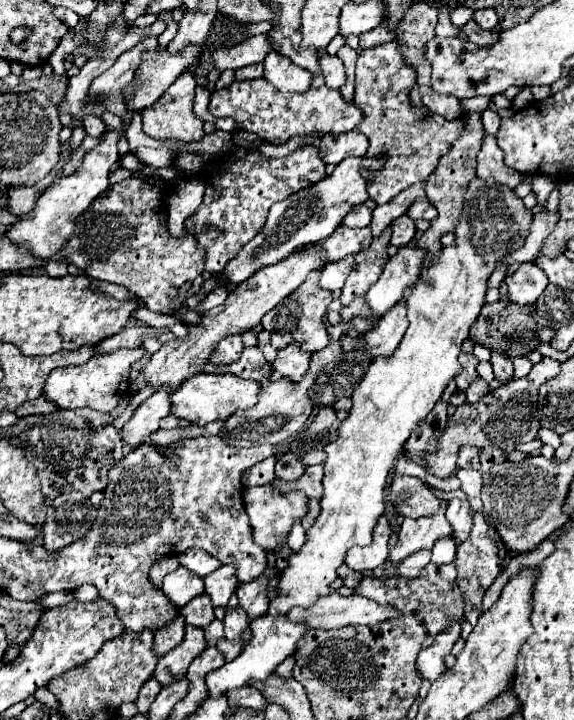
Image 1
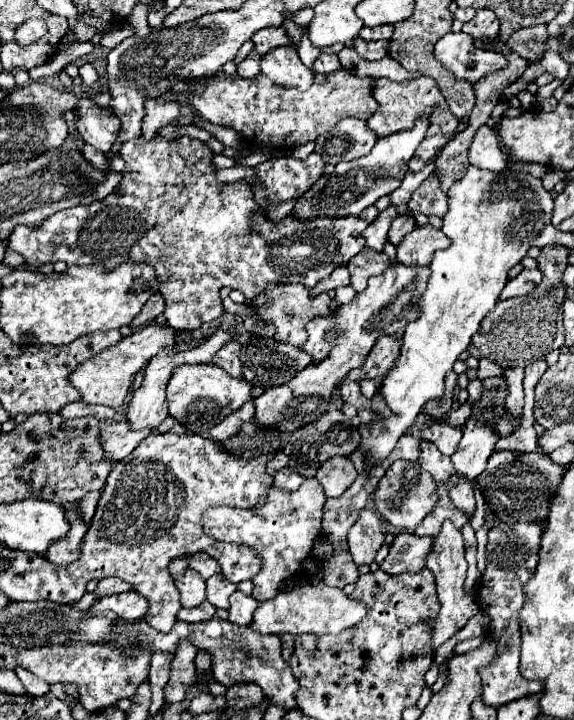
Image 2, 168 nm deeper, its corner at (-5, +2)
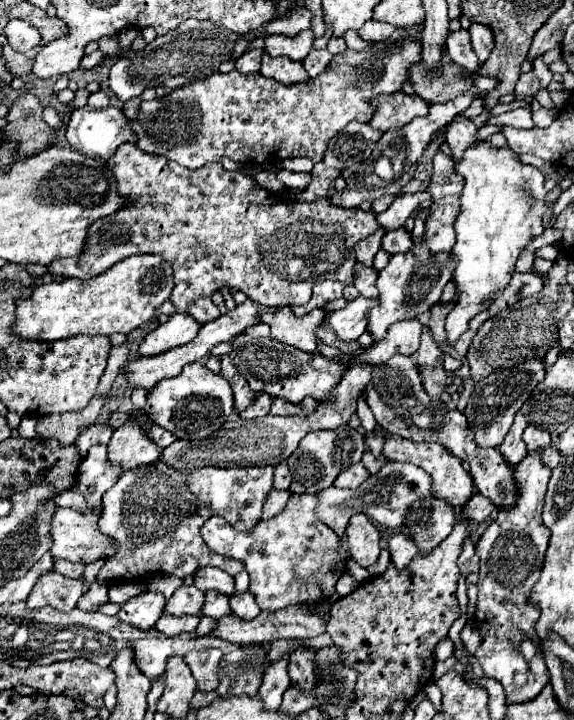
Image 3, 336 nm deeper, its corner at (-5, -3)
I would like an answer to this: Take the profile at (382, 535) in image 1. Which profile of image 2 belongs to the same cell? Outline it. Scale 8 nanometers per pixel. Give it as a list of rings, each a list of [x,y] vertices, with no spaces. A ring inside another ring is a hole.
[[[366,508],[358,510],[358,520],[348,532],[348,546],[356,566],[374,562],[376,552],[384,544],[384,534],[386,534],[386,522],[382,522],[378,514]]]

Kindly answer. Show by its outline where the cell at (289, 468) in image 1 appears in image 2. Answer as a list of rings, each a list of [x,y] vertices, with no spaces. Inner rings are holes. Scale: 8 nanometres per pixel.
[[[286,468],[286,470],[280,470],[276,476],[274,476],[274,484],[272,486],[276,486],[276,488],[280,488],[280,490],[296,490],[300,484],[304,482],[304,478],[300,476],[300,474],[294,474],[294,470],[290,470],[290,468]]]

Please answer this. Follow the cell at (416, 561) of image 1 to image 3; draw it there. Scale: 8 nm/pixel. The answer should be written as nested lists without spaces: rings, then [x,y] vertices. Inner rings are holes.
[[[394,533],[394,535],[390,537],[390,541],[388,541],[388,551],[390,551],[392,563],[394,563],[394,567],[396,567],[398,571],[402,571],[404,567],[408,567],[410,561],[414,559],[414,555],[420,553],[420,551],[418,551],[418,545],[416,545],[410,537],[406,537],[406,535],[402,535],[402,533]]]

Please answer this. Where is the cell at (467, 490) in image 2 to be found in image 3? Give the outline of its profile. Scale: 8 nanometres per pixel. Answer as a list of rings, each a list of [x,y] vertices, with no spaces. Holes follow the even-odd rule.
[[[388,435],[388,441],[384,445],[384,455],[390,461],[408,461],[408,463],[422,467],[434,479],[434,495],[446,503],[452,503],[452,507],[456,507],[456,509],[464,507],[474,495],[474,485],[472,485],[470,473],[460,465],[458,457],[454,457],[450,451],[440,447],[438,443],[416,443],[410,439],[402,439],[398,435]]]

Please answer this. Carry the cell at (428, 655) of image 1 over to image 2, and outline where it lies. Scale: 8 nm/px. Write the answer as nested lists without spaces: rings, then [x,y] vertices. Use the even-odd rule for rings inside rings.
[[[446,520],[438,532],[438,536],[434,536],[434,544],[432,544],[432,552],[426,556],[426,568],[432,570],[432,574],[436,576],[436,588],[438,588],[438,598],[440,598],[440,614],[438,614],[438,622],[432,634],[432,642],[434,648],[438,648],[442,642],[446,642],[448,638],[452,638],[466,622],[468,618],[472,618],[474,614],[478,614],[478,604],[474,602],[472,596],[464,594],[464,578],[466,578],[466,560],[464,560],[464,540],[462,540],[462,532],[460,528],[456,528],[452,524],[452,520]]]

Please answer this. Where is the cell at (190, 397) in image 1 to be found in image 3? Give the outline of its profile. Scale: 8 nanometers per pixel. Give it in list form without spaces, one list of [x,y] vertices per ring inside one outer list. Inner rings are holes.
[[[190,363],[178,377],[162,379],[162,383],[154,387],[154,391],[148,395],[146,411],[156,425],[168,429],[178,439],[196,441],[212,435],[218,431],[218,427],[222,427],[222,423],[228,421],[228,417],[234,413],[234,395],[230,383],[222,375],[212,373],[202,363]]]

